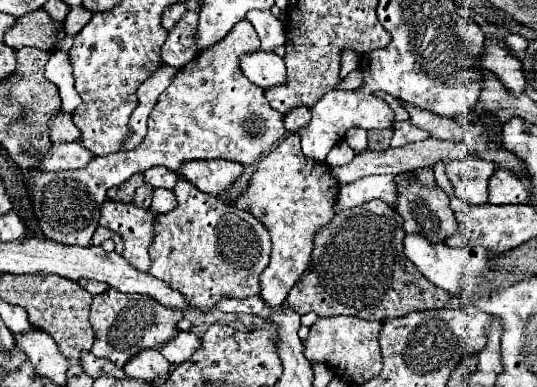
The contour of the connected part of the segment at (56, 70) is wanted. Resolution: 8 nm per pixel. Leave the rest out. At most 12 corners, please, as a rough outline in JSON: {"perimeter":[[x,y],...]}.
{"perimeter":[[51,52],[45,78],[55,82],[63,112],[73,112],[81,98],[75,90],[65,52]]}

